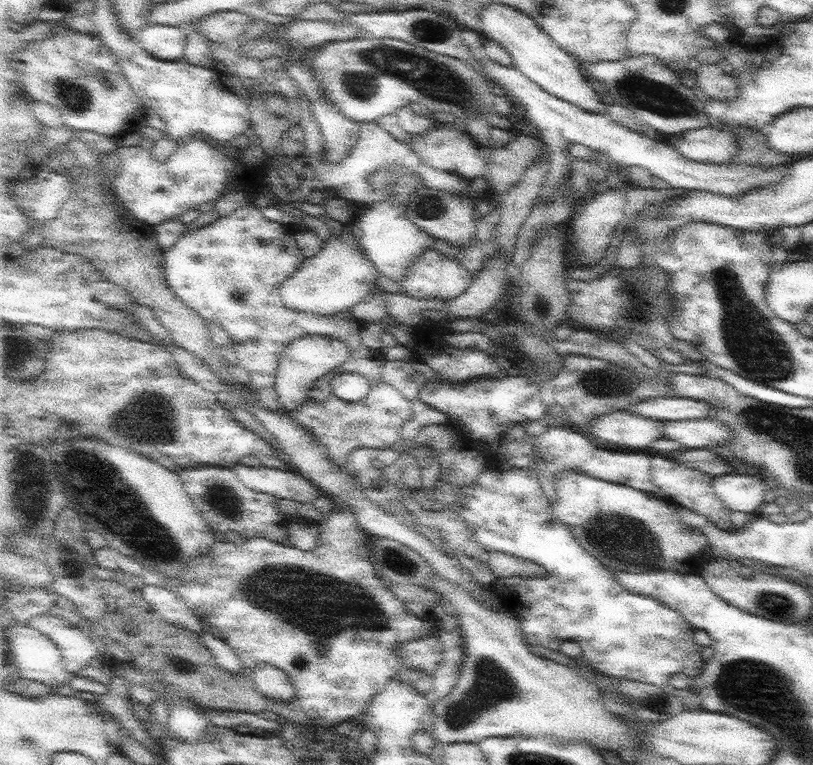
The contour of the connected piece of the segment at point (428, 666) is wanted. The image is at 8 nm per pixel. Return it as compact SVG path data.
M439 636L416 638L402 643L399 655L406 667L433 675L442 663L442 642Z

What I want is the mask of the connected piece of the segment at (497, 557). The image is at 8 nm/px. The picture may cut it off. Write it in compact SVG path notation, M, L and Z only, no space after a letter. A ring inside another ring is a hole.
M491 552L487 563L495 576L505 579L514 576L532 577L546 574L546 569L541 564L507 552Z

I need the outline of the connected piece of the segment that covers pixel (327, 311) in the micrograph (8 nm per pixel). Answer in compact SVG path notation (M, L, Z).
M348 226L342 230L341 237L332 233L331 238L322 246L322 250L312 258L305 258L300 268L290 278L287 278L286 282L282 283L280 294L288 308L317 315L333 315L352 309L358 302L372 294L373 286L377 284L378 271L365 253L363 246L352 237L353 232L353 228Z

